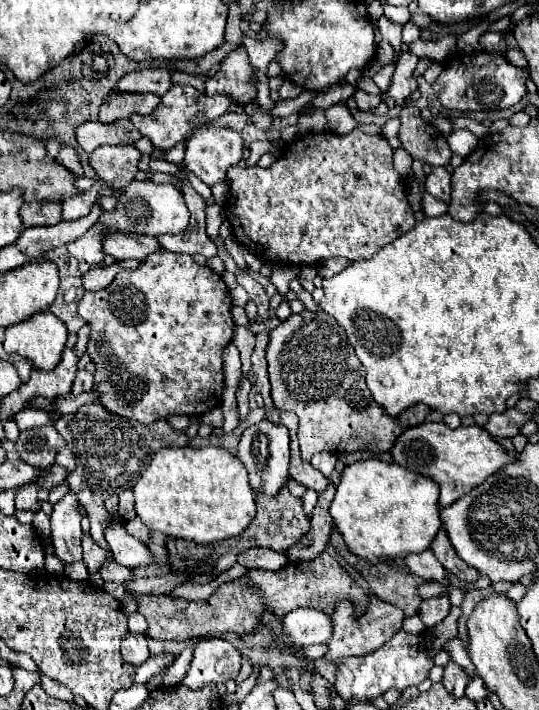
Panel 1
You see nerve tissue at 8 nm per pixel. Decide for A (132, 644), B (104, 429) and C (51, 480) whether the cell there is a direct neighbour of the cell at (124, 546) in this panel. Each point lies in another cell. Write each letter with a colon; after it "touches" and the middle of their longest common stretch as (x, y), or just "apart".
A: apart
B: touches (103, 533)
C: apart

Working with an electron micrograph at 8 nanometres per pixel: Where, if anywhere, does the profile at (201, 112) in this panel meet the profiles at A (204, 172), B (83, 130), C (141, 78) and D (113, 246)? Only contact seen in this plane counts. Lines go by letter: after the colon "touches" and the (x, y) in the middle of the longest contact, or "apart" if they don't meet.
A: touches (196, 127)
B: touches (136, 127)
C: touches (168, 89)
D: apart

